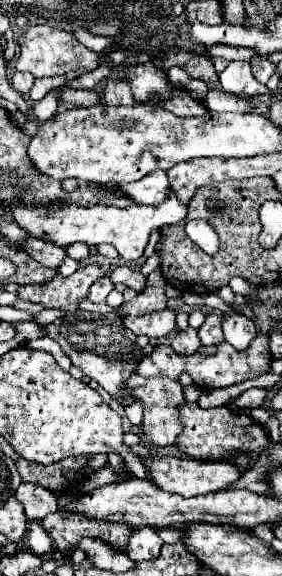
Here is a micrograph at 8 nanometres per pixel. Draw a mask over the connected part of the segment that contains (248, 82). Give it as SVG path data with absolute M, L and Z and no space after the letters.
M230 62L224 72L218 74L220 86L224 92L230 94L246 94L246 96L256 96L256 94L266 94L266 86L258 84L250 72L250 62Z

